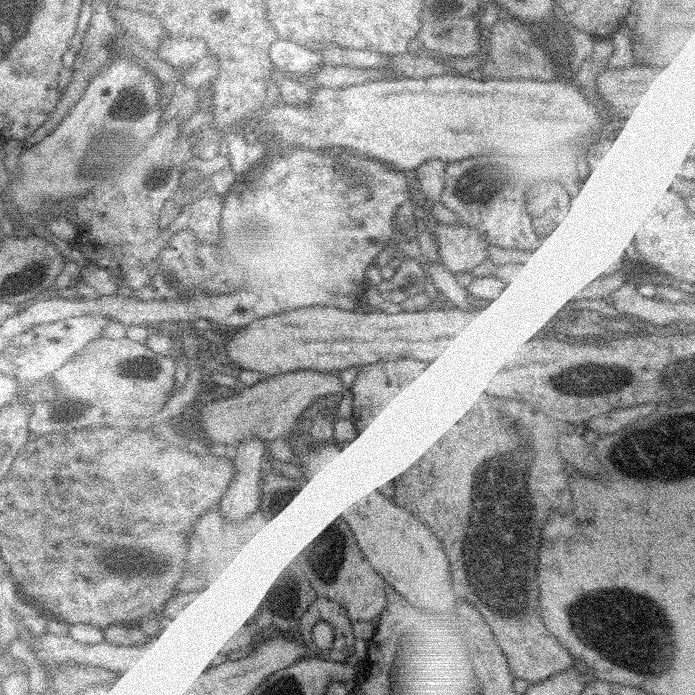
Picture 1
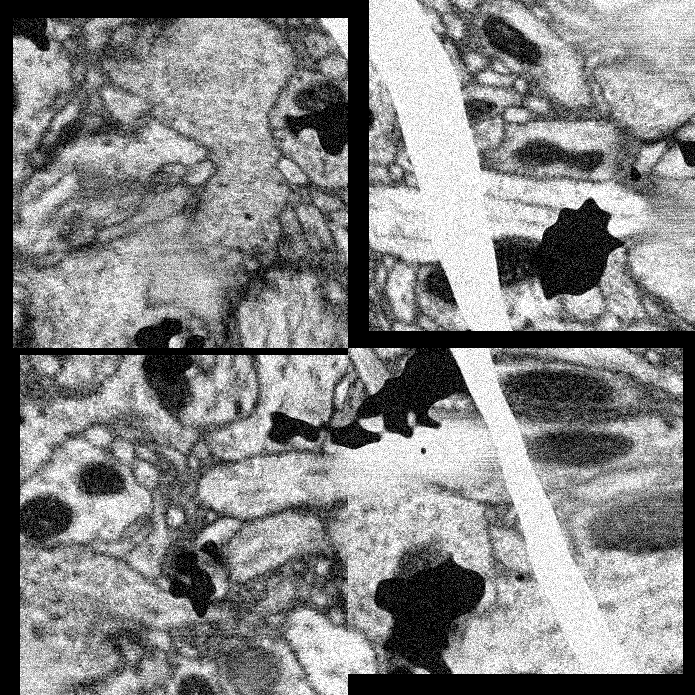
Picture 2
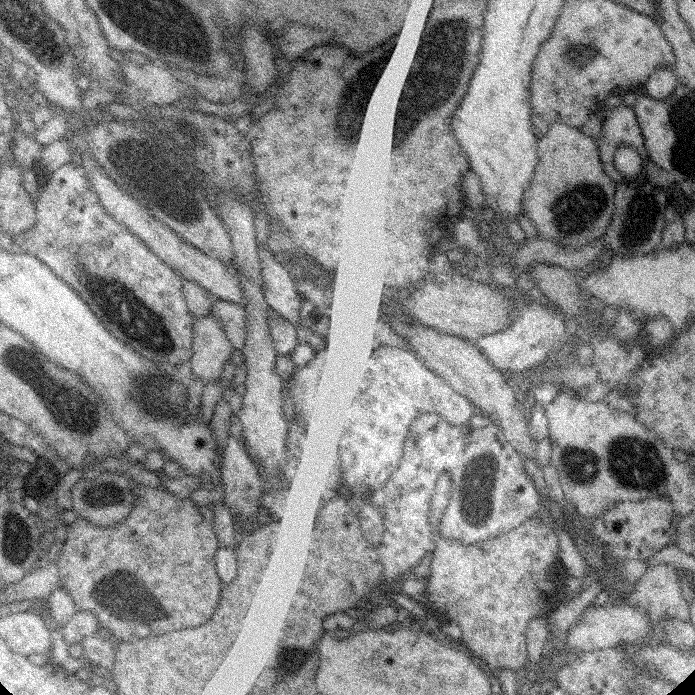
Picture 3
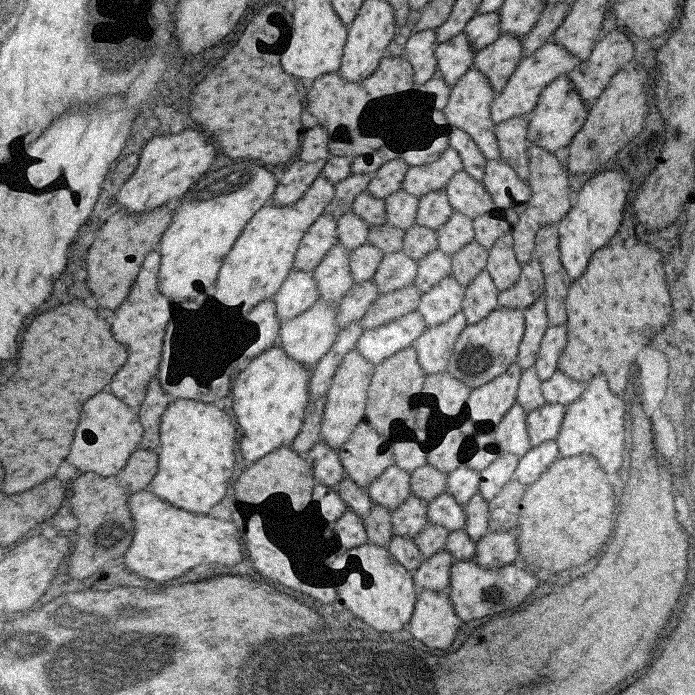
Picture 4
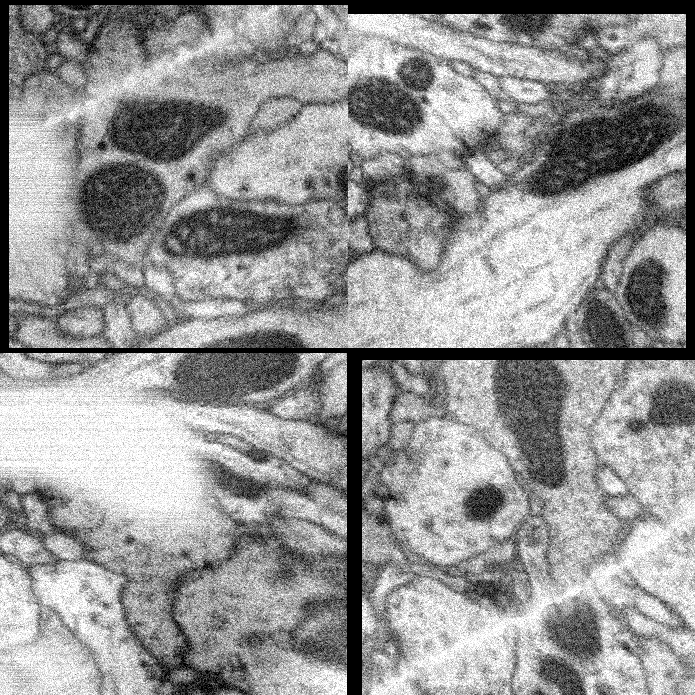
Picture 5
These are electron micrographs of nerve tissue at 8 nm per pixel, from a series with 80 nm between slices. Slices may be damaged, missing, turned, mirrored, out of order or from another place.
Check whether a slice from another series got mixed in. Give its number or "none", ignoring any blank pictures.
4

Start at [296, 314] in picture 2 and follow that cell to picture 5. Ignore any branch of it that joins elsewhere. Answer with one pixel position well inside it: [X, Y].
[671, 20]

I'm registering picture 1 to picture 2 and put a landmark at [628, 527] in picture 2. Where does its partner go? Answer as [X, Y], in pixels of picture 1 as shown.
[657, 453]

